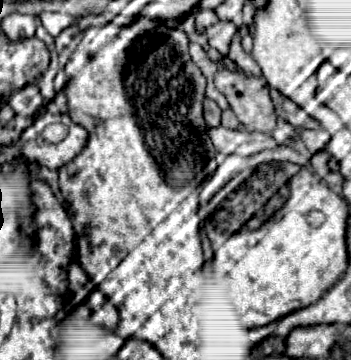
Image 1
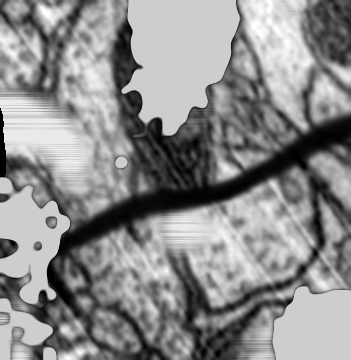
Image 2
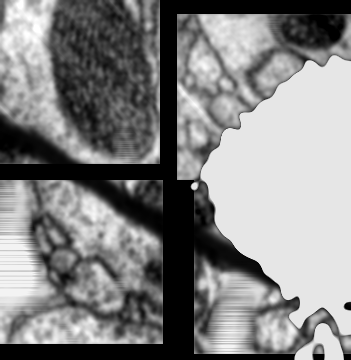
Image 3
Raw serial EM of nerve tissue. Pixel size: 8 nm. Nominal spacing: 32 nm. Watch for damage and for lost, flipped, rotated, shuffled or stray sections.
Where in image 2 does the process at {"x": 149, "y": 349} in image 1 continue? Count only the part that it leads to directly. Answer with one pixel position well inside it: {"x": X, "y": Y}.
{"x": 108, "y": 327}

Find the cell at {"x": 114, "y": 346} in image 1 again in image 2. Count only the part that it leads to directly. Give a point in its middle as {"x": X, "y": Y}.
{"x": 79, "y": 328}

